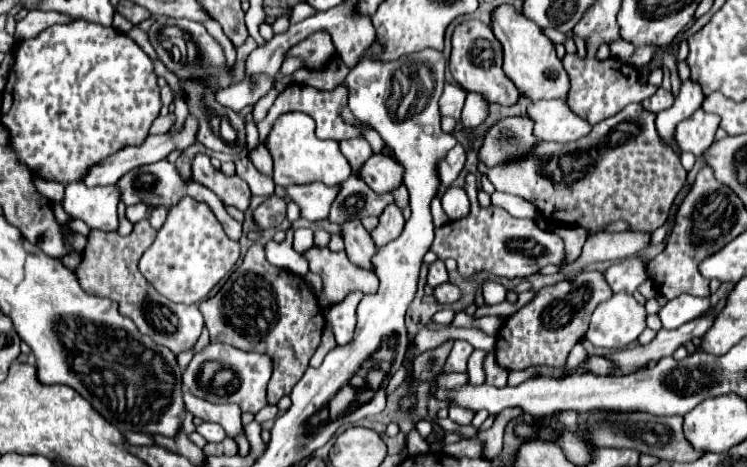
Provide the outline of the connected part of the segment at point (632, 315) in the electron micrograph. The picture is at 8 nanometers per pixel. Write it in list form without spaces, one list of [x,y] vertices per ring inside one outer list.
[[[615,293],[609,301],[599,303],[591,315],[587,339],[595,347],[621,349],[633,343],[645,325],[645,307],[629,293]]]

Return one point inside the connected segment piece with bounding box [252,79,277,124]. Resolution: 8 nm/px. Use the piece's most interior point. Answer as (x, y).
(260, 110)

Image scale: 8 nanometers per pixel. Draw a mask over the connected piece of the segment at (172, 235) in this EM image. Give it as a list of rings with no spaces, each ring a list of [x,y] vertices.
[[[185,197],[169,209],[157,239],[139,259],[139,271],[163,297],[191,305],[203,301],[209,291],[232,272],[239,253],[239,243],[225,235],[215,213],[209,211],[209,205]]]

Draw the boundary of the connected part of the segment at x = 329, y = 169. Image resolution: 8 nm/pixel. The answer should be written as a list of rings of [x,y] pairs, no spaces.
[[[285,113],[279,115],[269,137],[267,147],[273,157],[273,183],[287,185],[307,185],[307,183],[325,183],[341,185],[351,177],[351,165],[341,155],[337,141],[321,141],[315,137],[315,119],[305,113]]]

